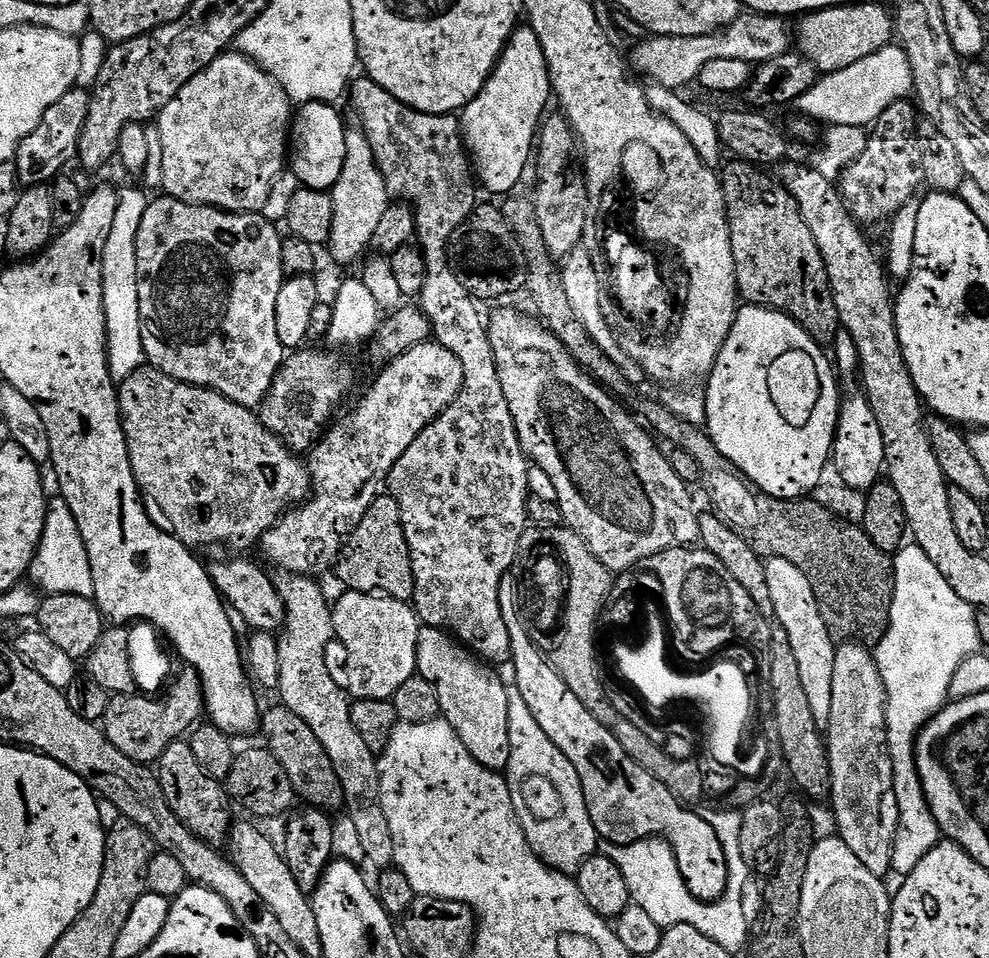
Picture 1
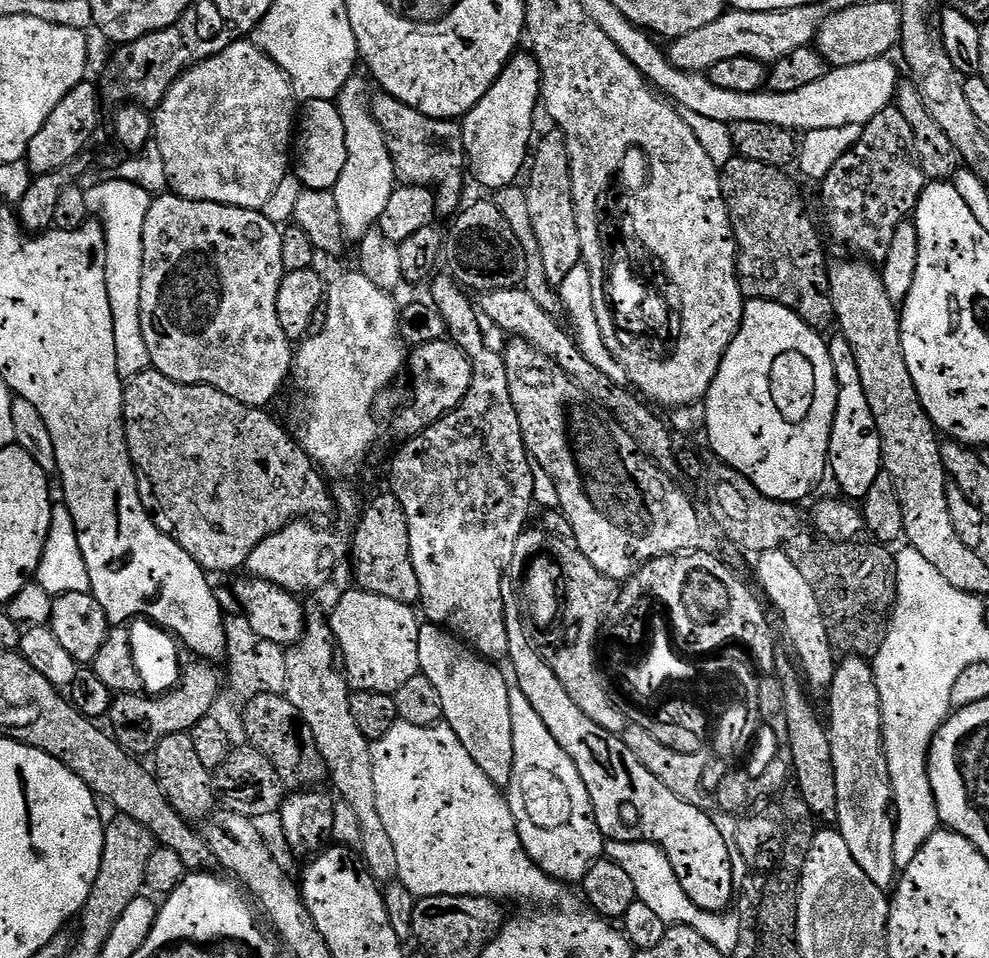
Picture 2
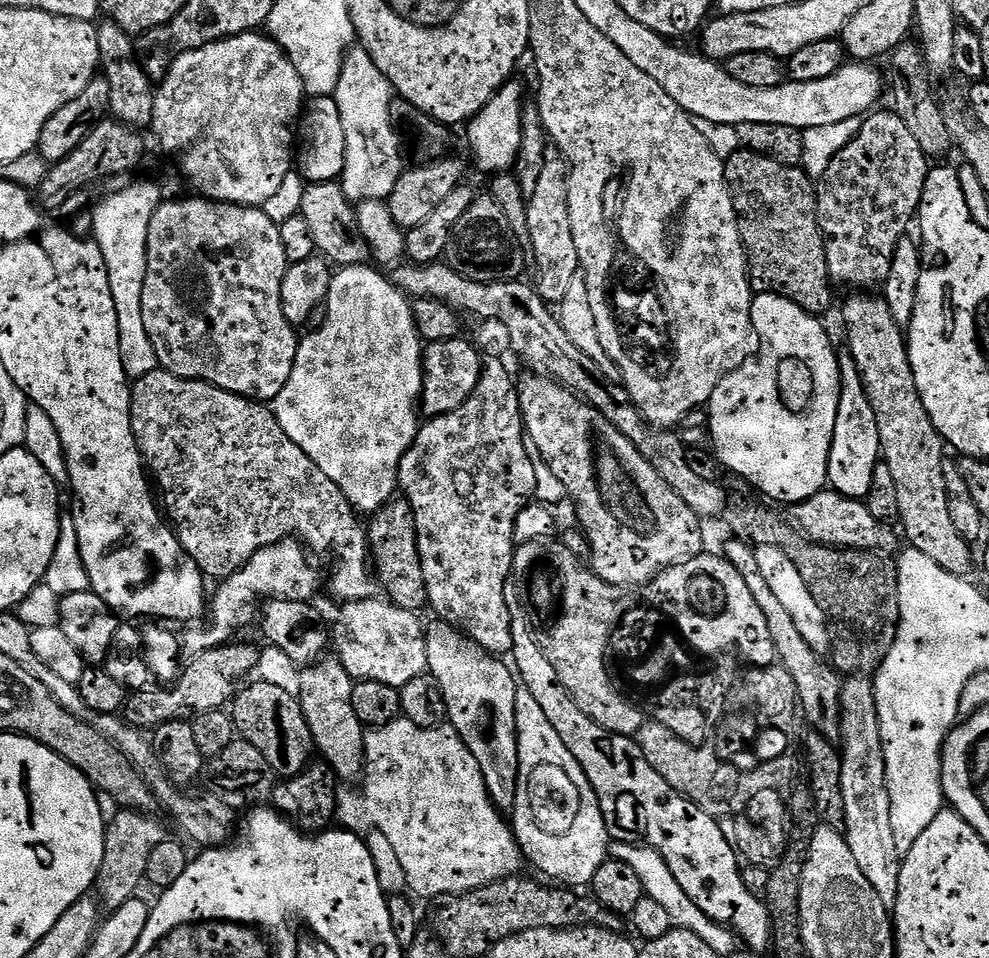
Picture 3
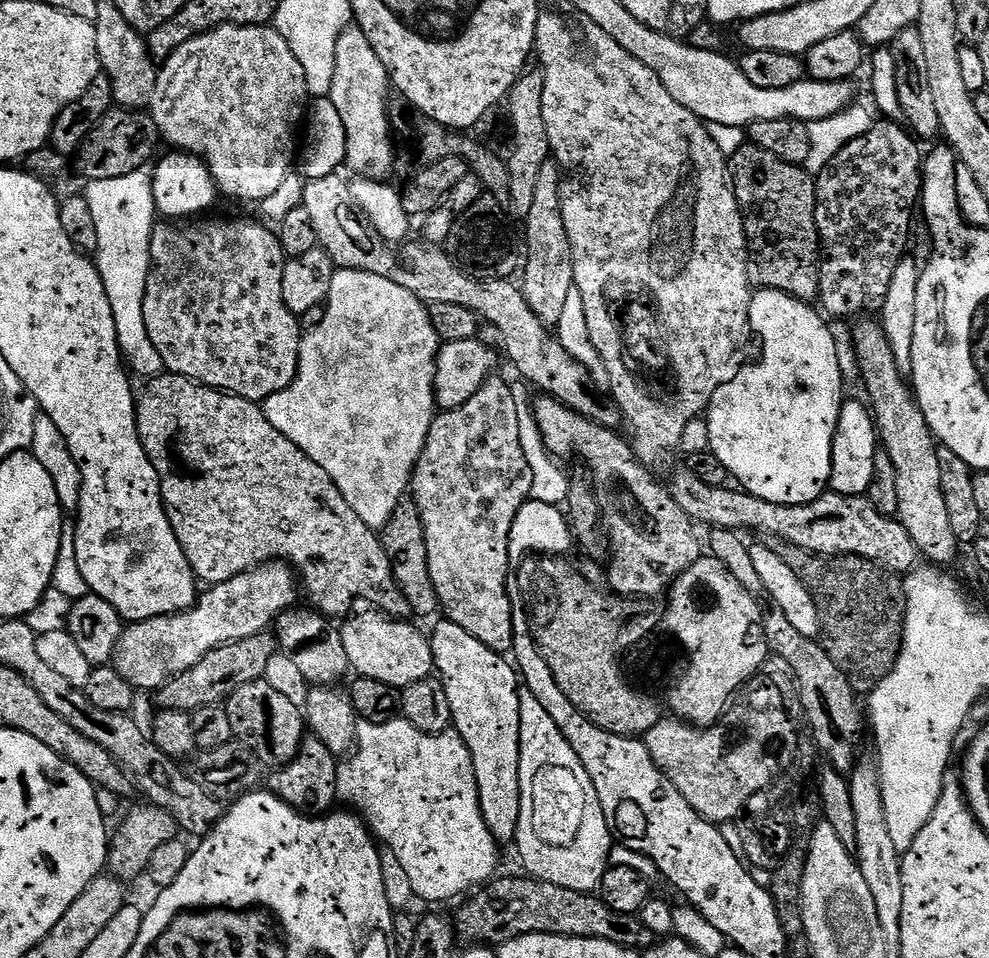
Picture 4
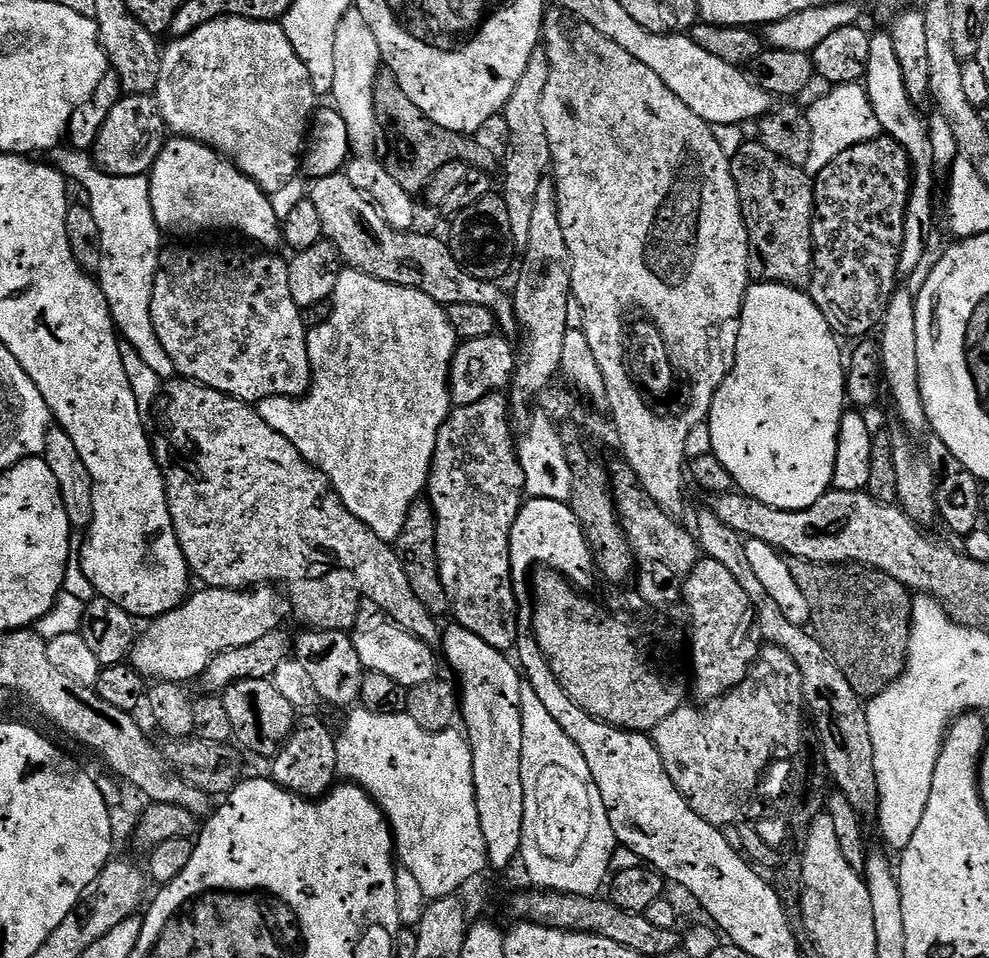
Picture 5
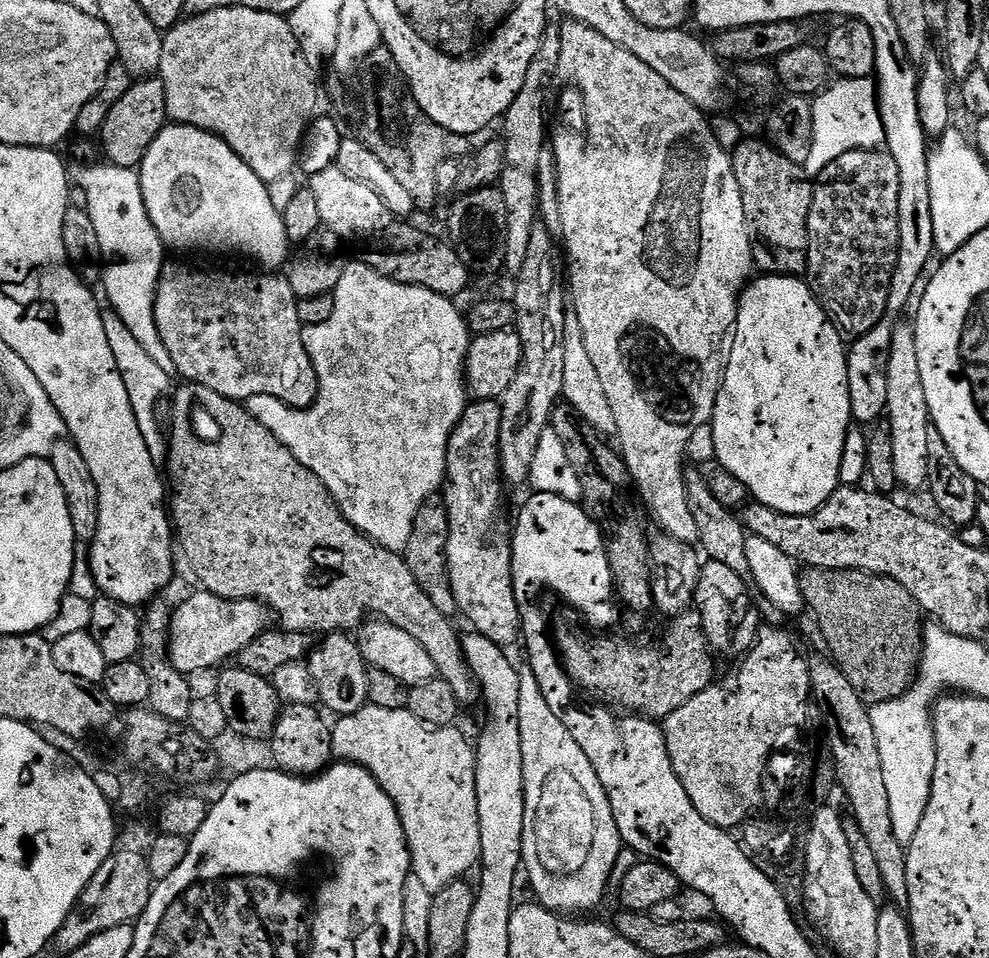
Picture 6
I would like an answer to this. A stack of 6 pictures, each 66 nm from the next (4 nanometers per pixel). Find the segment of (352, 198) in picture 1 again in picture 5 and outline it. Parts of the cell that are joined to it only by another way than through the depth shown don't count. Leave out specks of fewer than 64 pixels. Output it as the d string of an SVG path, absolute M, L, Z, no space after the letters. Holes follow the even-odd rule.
M353 6L346 14L342 14L342 22L338 22L338 31L334 37L334 86L330 100L336 112L342 114L342 122L346 122L348 142L351 151L357 156L372 156L376 152L376 144L378 148L382 140L378 114L374 108L374 86L381 71L378 42L366 18L362 18L360 11Z

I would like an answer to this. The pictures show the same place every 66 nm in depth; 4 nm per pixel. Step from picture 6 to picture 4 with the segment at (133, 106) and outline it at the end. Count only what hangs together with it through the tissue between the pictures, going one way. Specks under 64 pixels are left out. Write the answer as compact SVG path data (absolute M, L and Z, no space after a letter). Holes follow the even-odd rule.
M113 107L96 123L95 130L88 135L86 142L82 142L74 163L85 181L122 178L122 174L147 169L148 159L157 155L156 144L160 143L160 131L147 111Z

